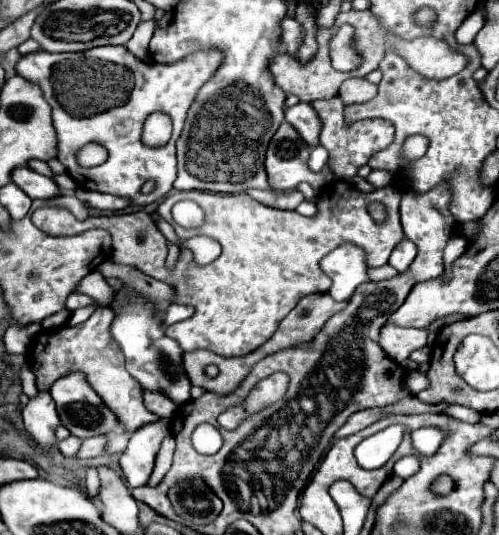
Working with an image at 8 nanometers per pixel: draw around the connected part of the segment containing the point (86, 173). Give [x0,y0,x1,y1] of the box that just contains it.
[17,46,223,206]

